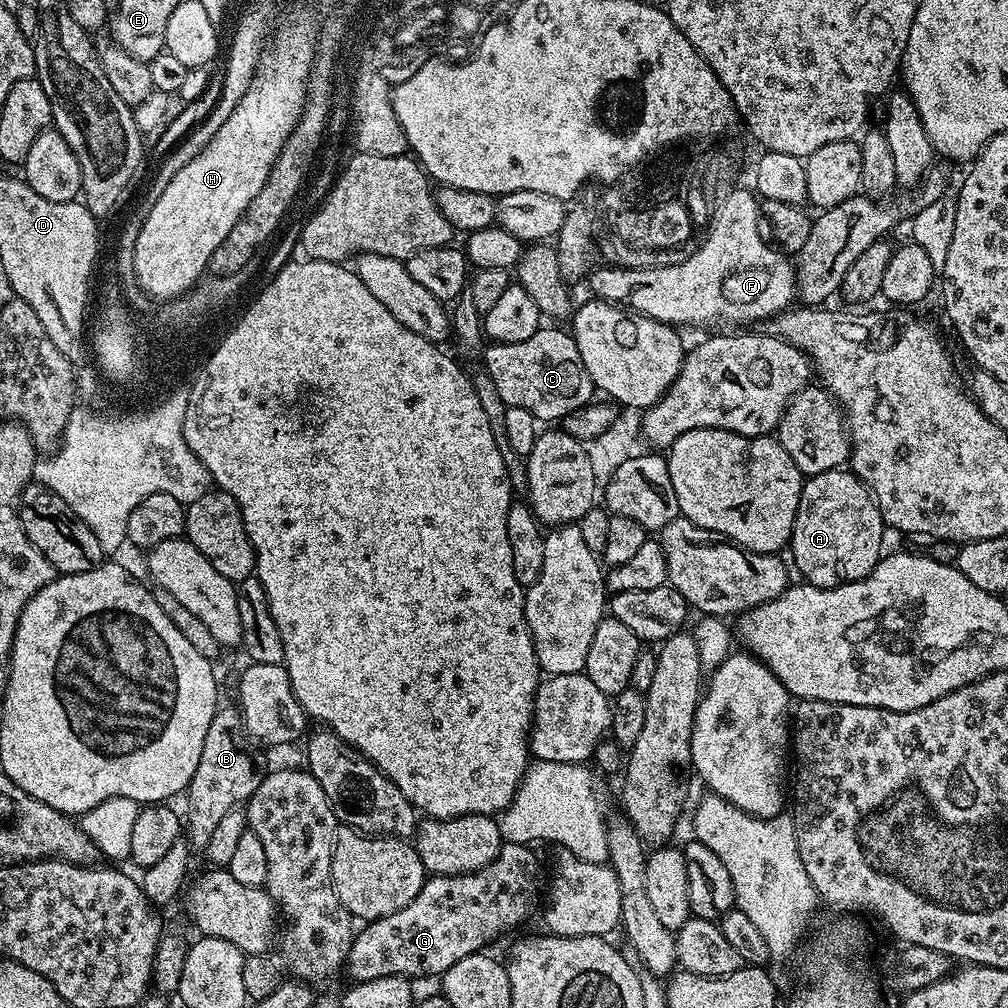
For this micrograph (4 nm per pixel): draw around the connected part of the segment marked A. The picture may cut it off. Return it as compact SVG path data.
M834 468L817 476L805 479L804 489L798 502L798 514L794 518L794 530L790 541L790 553L794 556L804 580L815 588L837 588L839 584L849 584L866 578L882 559L880 547L884 544L886 525L876 498L868 487L850 470Z

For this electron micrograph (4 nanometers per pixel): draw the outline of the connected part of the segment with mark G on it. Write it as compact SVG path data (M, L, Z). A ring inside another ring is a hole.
M501 843L496 860L477 872L467 872L457 876L433 876L425 879L422 890L410 902L410 906L402 906L402 910L394 910L394 914L386 914L386 918L369 920L364 928L355 933L352 949L348 955L346 972L359 982L370 978L386 978L387 976L436 976L443 977L454 962L462 962L475 952L484 952L491 940L507 934L516 928L532 912L536 899L541 899L540 860L532 853L533 849L526 844Z

